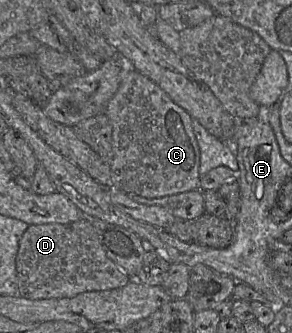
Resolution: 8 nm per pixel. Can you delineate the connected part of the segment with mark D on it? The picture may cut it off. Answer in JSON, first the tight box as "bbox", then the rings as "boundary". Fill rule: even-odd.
{"bbox":[16,219,131,300],"boundary":[[[88,219],[70,224],[30,225],[19,240],[16,272],[18,295],[31,300],[71,298],[84,292],[113,290],[131,280],[107,257]]]}

